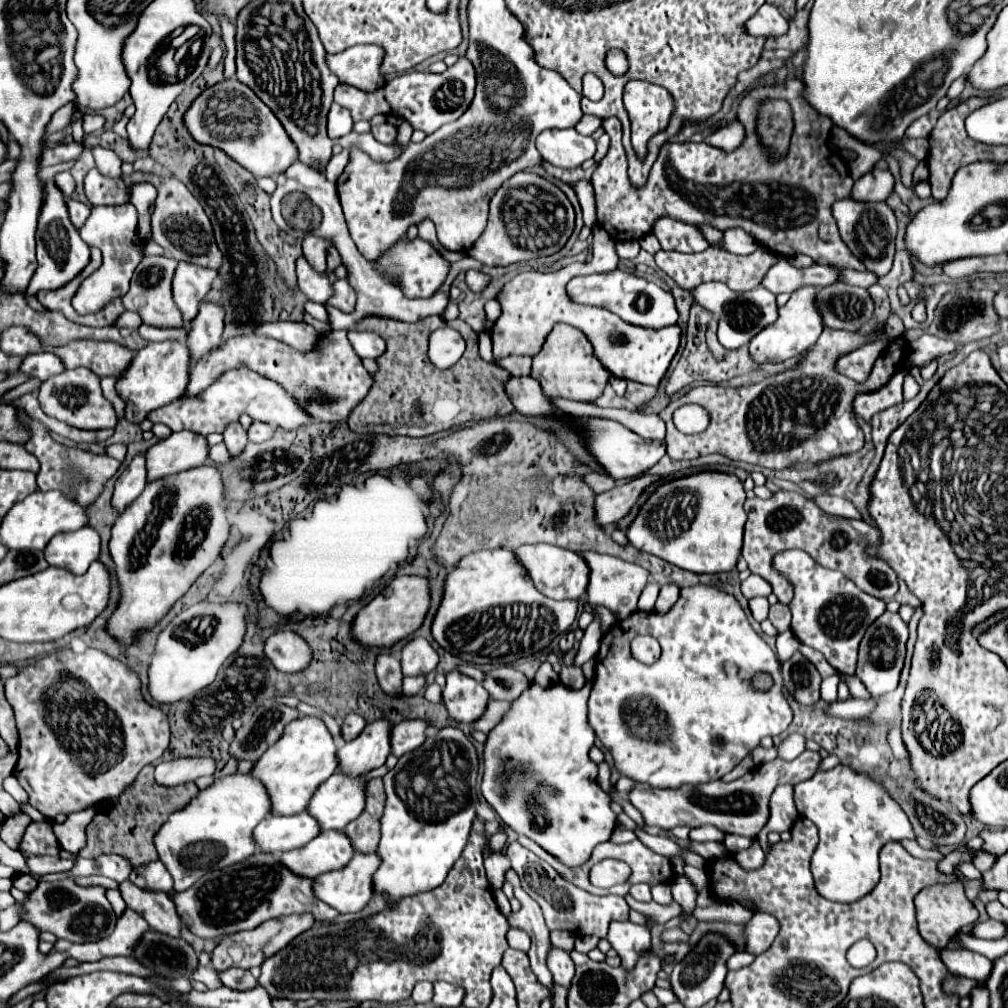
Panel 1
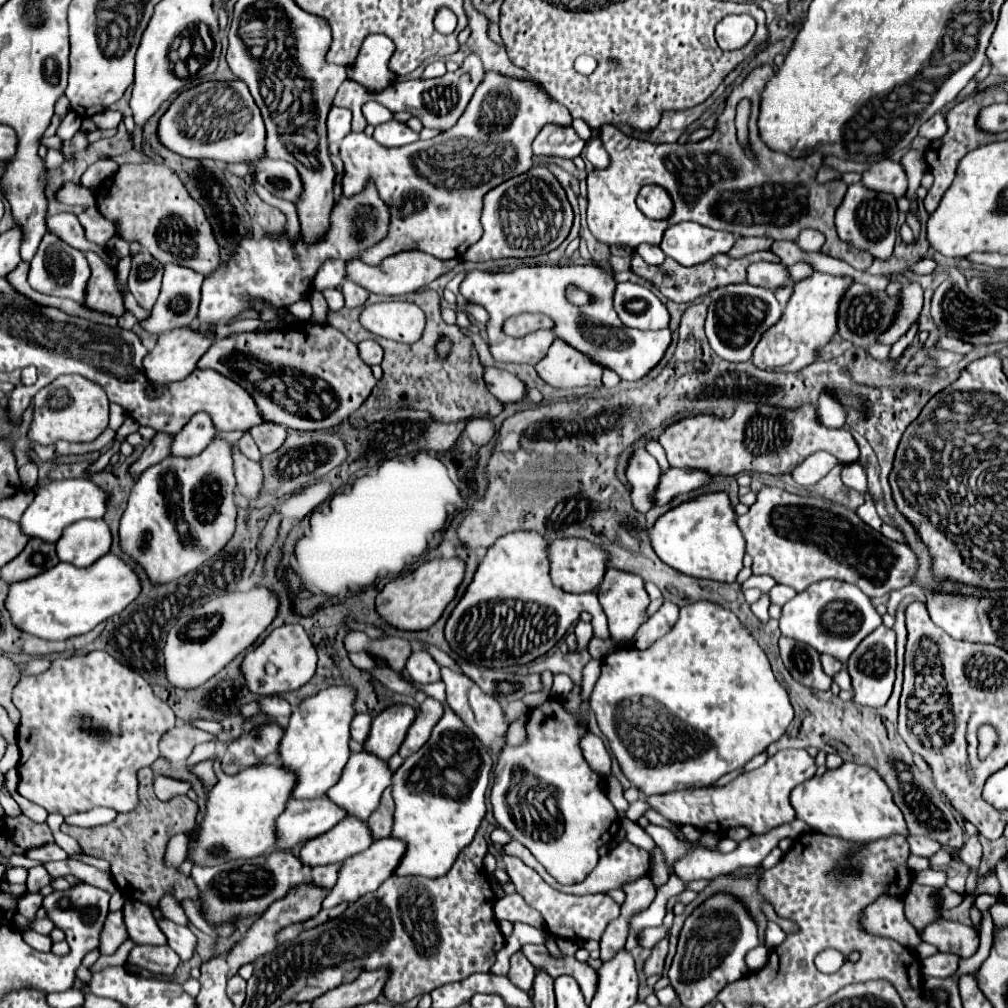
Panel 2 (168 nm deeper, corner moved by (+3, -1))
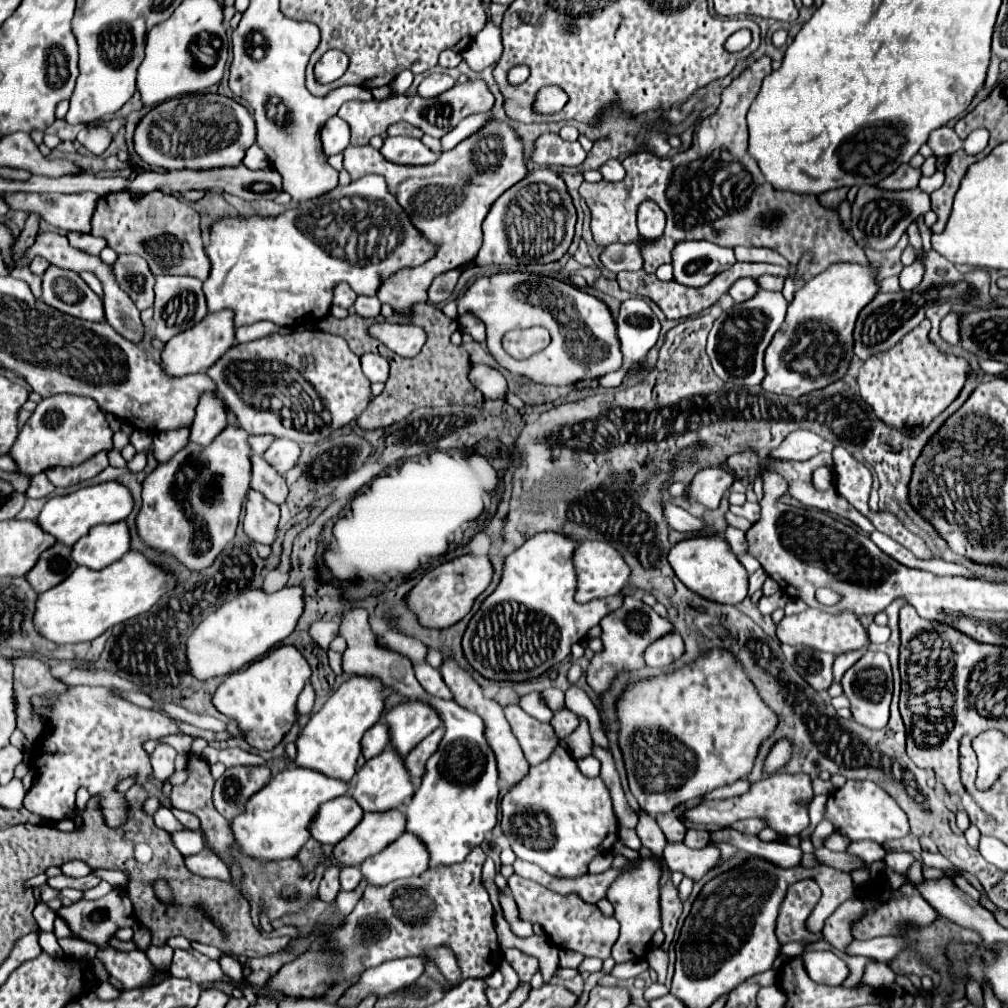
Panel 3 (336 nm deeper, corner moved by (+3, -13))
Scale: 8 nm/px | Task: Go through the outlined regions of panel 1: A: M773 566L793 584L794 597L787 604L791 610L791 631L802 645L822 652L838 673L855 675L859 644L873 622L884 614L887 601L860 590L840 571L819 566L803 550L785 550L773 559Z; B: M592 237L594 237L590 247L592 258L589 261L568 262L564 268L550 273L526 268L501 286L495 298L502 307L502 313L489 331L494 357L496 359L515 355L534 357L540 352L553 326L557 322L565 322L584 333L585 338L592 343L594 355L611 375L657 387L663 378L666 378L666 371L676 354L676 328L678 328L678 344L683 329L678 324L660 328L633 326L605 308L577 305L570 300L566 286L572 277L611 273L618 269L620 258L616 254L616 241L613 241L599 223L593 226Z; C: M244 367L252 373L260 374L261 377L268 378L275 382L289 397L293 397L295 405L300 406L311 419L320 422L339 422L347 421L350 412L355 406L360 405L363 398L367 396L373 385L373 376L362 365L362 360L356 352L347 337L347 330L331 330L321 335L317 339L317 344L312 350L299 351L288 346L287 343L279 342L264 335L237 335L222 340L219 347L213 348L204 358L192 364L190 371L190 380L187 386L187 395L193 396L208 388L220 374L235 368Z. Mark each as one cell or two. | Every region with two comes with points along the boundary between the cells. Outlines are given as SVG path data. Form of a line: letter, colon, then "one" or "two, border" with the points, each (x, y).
A: one
B: one
C: one

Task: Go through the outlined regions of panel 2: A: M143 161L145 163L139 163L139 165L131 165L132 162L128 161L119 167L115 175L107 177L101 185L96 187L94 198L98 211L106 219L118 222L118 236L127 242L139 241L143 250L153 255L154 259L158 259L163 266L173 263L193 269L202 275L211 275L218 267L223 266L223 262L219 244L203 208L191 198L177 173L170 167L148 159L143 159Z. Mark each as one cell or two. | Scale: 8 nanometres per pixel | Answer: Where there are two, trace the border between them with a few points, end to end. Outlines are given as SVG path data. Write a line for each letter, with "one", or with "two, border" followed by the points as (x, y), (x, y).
A: one

